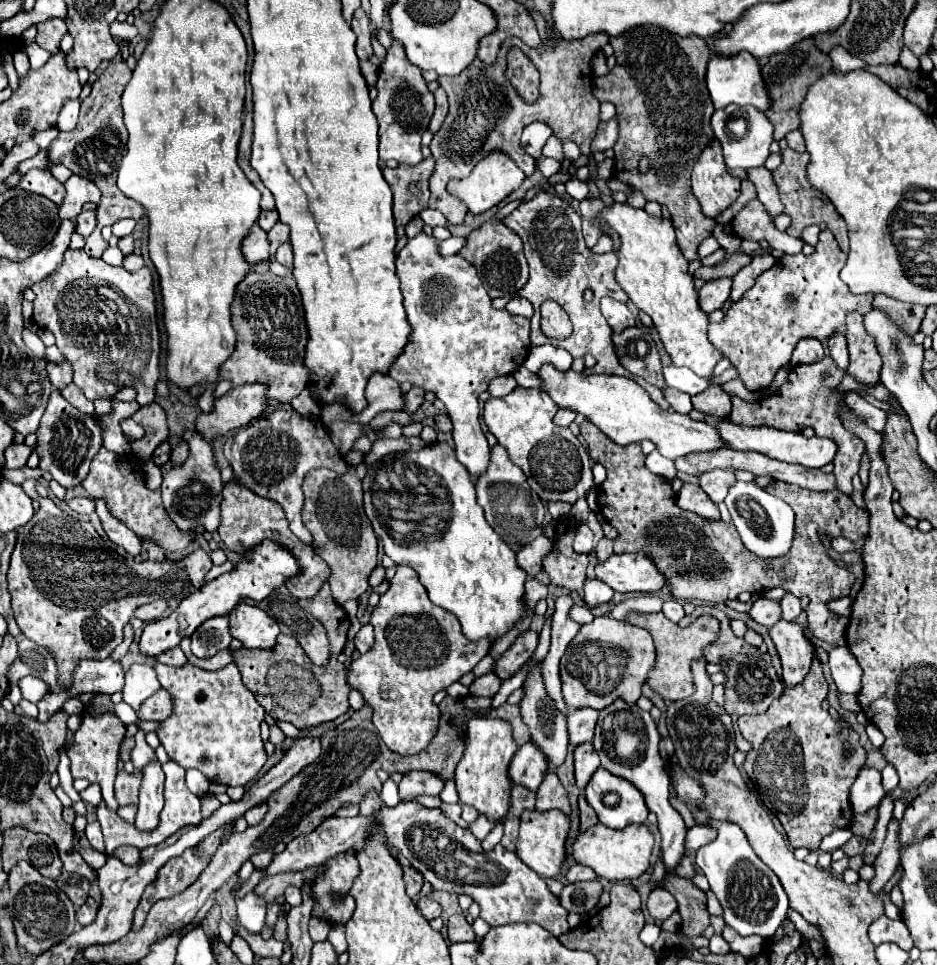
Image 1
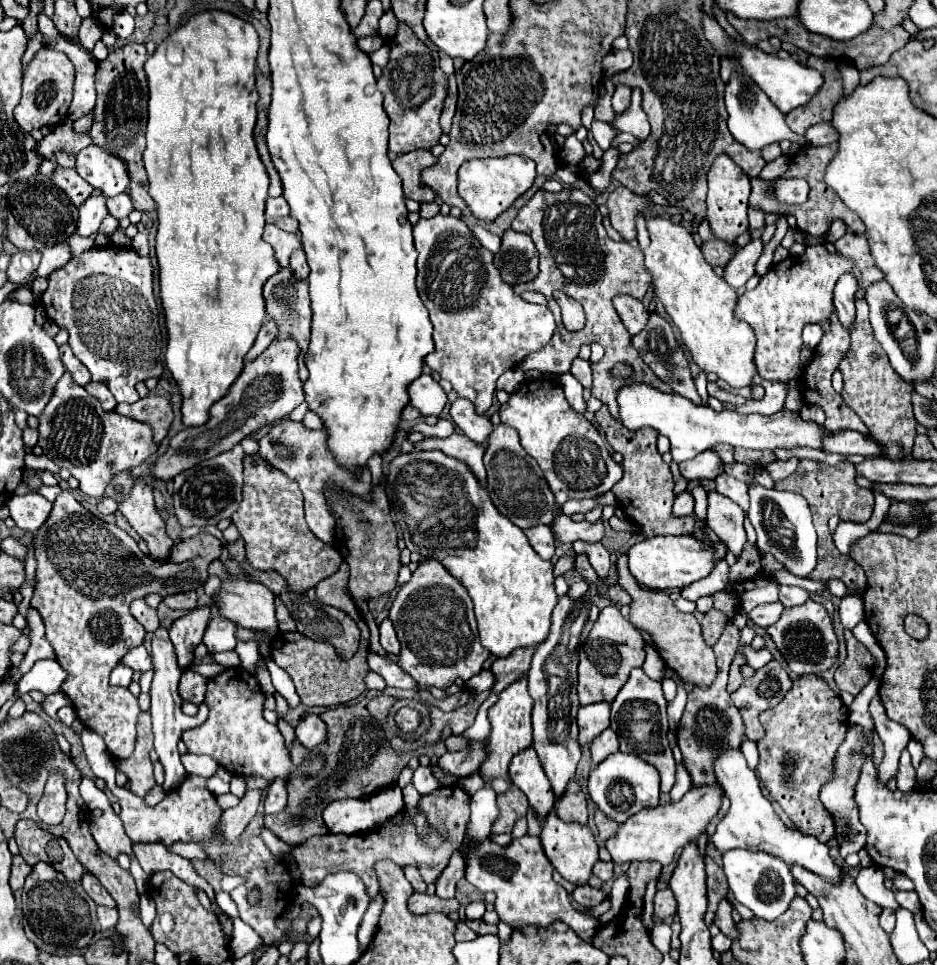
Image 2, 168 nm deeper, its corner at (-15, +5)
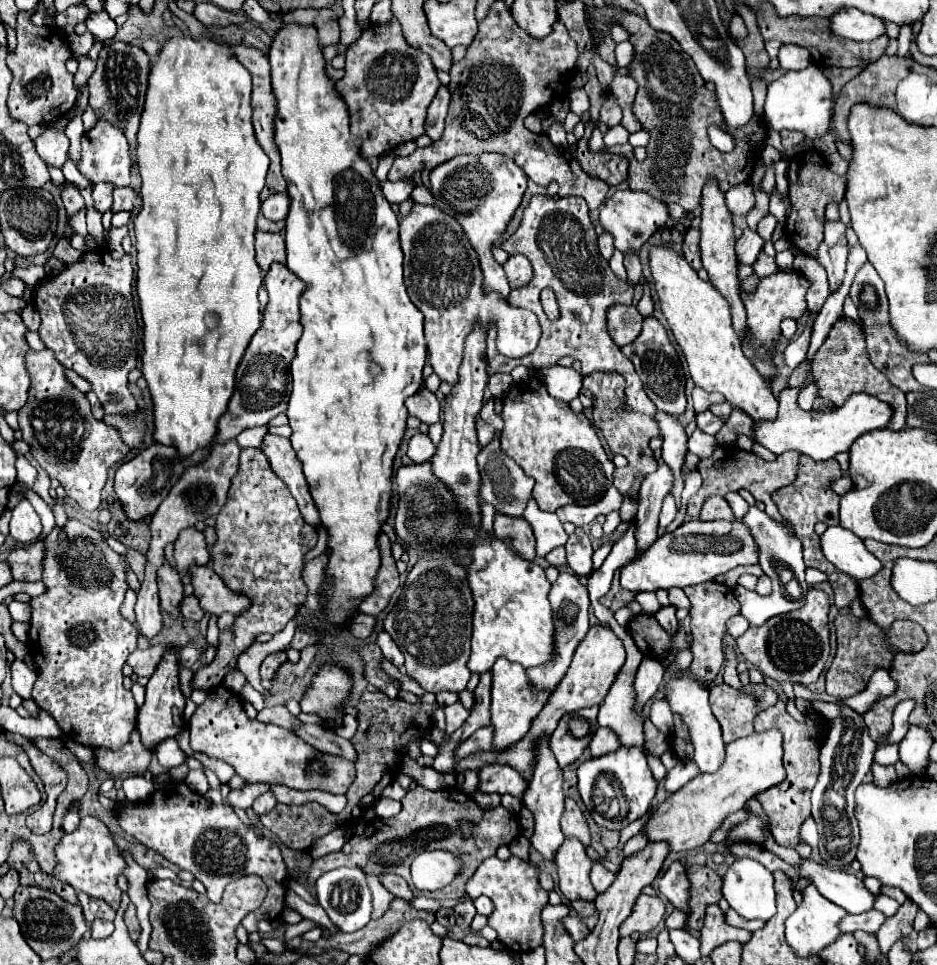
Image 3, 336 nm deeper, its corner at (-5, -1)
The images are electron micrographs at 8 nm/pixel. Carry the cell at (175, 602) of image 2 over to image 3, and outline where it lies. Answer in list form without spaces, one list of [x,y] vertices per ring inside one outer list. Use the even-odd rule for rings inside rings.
[[[185,596],[179,604],[179,612],[183,618],[191,618],[191,620],[201,620],[203,618],[203,610],[199,608],[199,602],[195,596]]]

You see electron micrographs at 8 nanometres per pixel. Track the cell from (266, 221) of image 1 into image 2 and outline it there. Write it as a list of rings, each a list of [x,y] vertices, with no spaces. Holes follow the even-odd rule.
[[[279,196],[279,198],[267,198],[267,210],[265,210],[265,214],[269,218],[287,216],[289,214],[289,208],[287,208],[287,202],[283,200],[283,196]]]

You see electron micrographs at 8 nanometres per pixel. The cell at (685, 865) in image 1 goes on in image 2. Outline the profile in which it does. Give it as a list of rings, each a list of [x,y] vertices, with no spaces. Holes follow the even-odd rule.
[[[705,856],[705,866],[707,866],[707,894],[709,894],[709,908],[705,914],[705,922],[711,924],[717,904],[727,896],[729,886],[727,886],[727,878],[725,878],[723,868],[717,866],[709,856]]]

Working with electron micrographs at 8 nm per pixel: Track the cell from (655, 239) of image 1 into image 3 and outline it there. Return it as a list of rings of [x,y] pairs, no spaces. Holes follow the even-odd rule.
[[[667,244],[649,248],[649,266],[661,312],[687,358],[693,382],[707,392],[723,394],[733,406],[747,412],[753,420],[773,420],[779,406],[777,398],[771,394],[765,378],[743,356],[741,340],[733,330],[729,302],[717,294],[711,282],[705,282],[697,276],[681,252],[675,252]]]

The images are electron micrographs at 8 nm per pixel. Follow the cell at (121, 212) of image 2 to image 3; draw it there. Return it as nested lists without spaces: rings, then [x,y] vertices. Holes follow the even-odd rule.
[[[131,186],[127,188],[115,188],[113,190],[113,206],[111,212],[121,212],[121,210],[133,210],[133,202],[135,202],[137,194]]]

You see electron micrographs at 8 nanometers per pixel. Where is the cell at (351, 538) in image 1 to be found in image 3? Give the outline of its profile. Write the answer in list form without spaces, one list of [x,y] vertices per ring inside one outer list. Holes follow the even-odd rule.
[[[382,532],[377,544],[381,550],[381,566],[373,582],[373,594],[369,594],[369,598],[363,598],[363,602],[359,604],[359,612],[369,614],[369,616],[379,616],[379,612],[389,604],[389,598],[399,586],[399,572],[395,568],[395,560],[391,558],[389,537]]]

